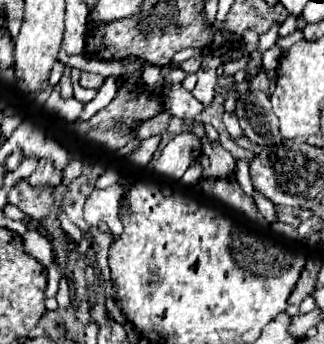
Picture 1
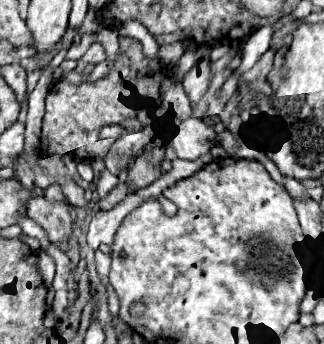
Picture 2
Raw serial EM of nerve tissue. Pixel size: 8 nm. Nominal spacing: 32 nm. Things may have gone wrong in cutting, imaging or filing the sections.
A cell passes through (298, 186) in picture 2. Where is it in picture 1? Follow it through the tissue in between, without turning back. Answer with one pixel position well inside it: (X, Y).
(268, 209)

